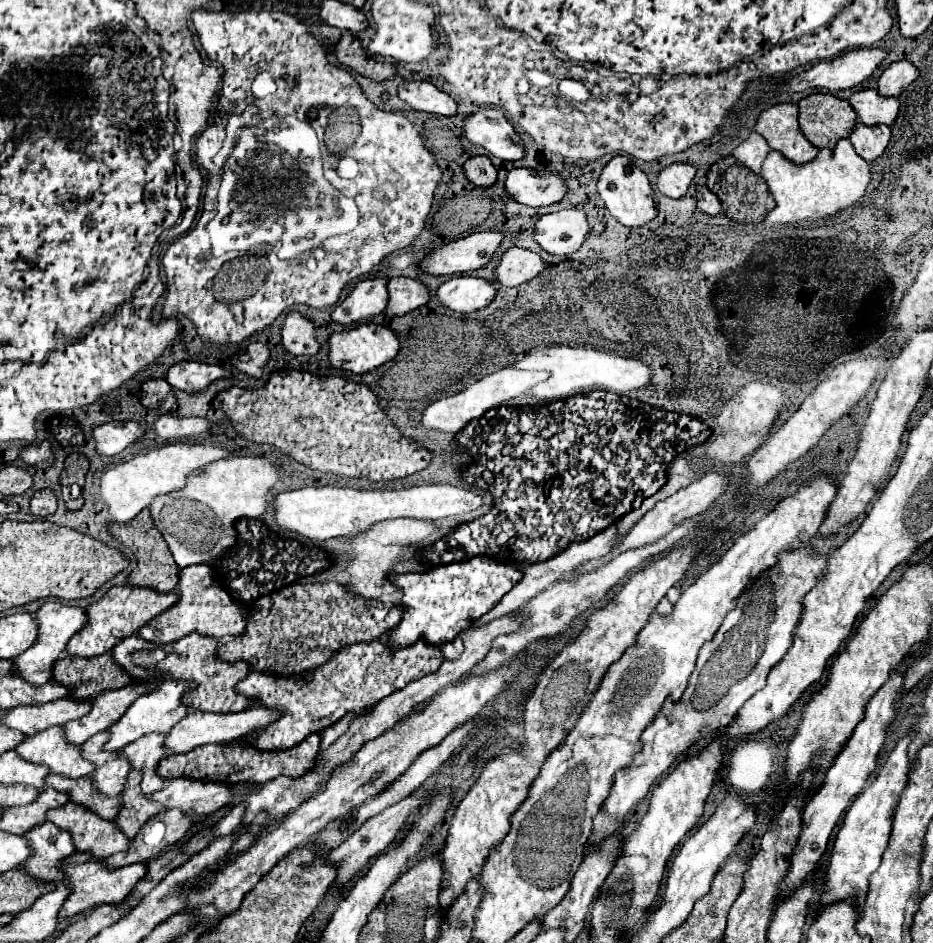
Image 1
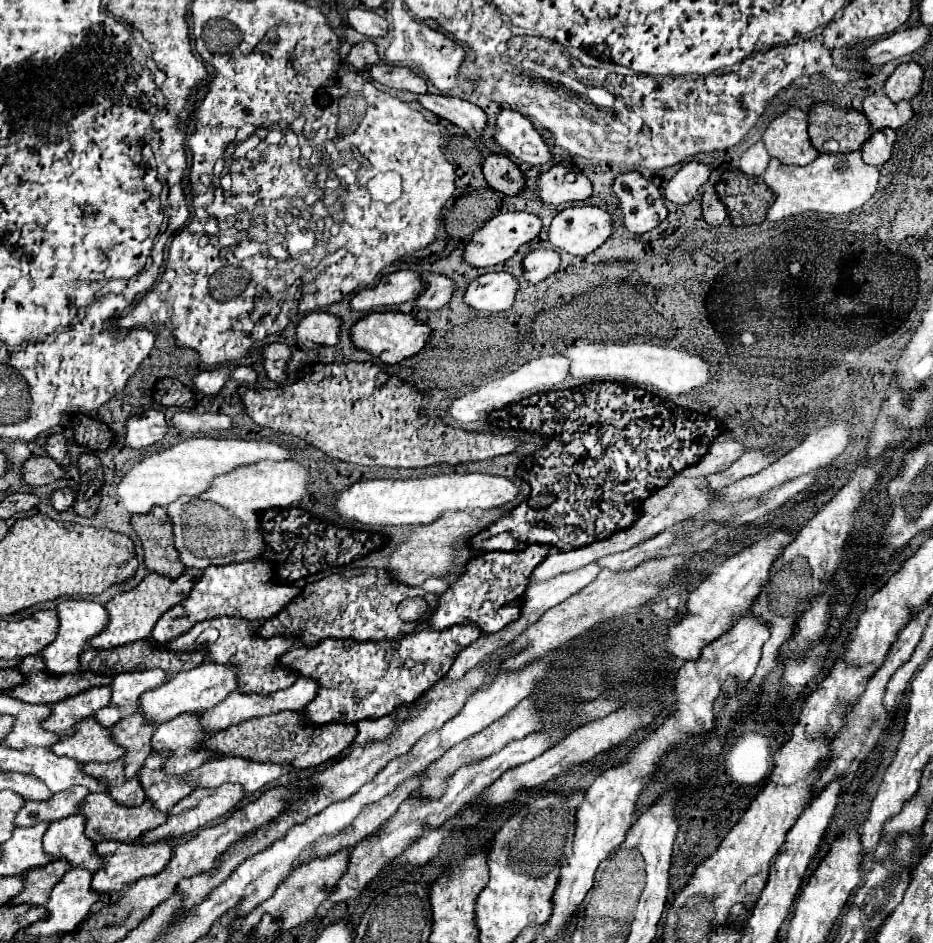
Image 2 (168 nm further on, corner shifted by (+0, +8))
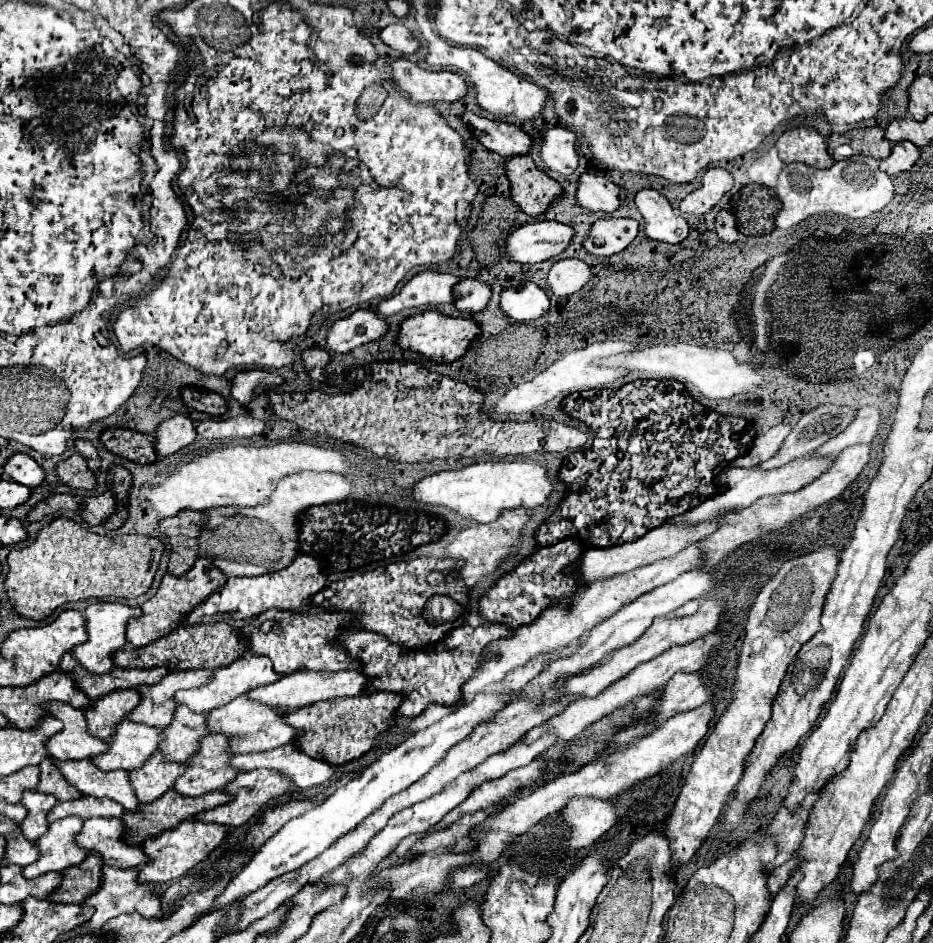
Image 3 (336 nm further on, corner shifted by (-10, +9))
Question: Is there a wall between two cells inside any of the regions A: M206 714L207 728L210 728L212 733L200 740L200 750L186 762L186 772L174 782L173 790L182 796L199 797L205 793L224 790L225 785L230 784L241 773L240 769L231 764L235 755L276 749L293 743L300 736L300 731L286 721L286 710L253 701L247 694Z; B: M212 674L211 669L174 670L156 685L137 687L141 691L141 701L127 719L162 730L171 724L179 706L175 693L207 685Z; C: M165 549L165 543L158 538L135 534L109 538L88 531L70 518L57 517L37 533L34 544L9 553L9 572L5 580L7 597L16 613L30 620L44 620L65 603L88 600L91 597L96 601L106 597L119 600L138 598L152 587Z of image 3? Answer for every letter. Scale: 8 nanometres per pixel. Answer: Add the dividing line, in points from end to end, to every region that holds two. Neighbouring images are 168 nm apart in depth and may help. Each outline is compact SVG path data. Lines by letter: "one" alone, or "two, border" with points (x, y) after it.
A: two, border (212, 733), (219, 732), (227, 735), (230, 738), (229, 748), (235, 754)
B: one
C: one

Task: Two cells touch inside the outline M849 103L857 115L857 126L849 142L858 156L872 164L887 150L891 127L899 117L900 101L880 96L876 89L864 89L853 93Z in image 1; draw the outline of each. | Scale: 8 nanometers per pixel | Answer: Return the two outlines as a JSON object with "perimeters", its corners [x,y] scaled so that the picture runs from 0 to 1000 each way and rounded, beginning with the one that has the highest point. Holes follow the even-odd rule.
{"perimeters":[[[[926,94],[914,99],[910,109],[917,119],[919,128],[928,134],[956,135],[964,124],[965,107],[943,102],[939,94]]],[[[919,128],[919,134],[910,145],[915,160],[930,173],[949,163],[954,152],[955,135],[949,133],[928,134]]]]}

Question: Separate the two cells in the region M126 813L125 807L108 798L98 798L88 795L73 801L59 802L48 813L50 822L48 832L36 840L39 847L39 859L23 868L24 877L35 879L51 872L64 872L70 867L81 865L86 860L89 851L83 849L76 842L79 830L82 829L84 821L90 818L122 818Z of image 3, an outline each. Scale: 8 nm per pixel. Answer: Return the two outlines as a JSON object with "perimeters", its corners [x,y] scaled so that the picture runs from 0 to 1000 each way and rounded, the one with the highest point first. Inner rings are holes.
{"perimeters":[[[[94,843],[78,849],[63,850],[51,862],[51,872],[65,871],[70,866],[84,865],[96,867],[131,867],[135,862],[134,856],[116,846],[105,846]]],[[[84,865],[70,866],[53,875],[51,882],[39,891],[42,911],[25,920],[26,930],[38,932],[55,925],[69,925],[75,919],[87,917],[95,902],[81,893],[90,869]]]]}

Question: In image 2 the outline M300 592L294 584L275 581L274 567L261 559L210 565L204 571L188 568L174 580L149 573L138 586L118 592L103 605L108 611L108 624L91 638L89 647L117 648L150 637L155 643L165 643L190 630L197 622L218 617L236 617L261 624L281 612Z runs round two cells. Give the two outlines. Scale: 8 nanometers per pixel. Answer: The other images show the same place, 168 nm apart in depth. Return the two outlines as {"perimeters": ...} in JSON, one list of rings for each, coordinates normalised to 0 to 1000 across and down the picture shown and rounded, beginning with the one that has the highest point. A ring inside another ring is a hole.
{"perimeters":[[[[284,594],[225,599],[209,617],[202,633],[171,653],[162,670],[162,677],[166,682],[177,682],[204,668],[211,660],[234,654],[253,654],[280,662],[301,649],[322,628],[323,625],[315,619],[295,616],[294,601]]],[[[202,602],[194,611],[183,615],[171,609],[160,608],[148,621],[126,628],[120,636],[110,642],[116,648],[116,662],[113,668],[98,677],[95,686],[104,689],[125,687],[125,685],[134,685],[140,681],[147,681],[147,679],[161,677],[171,653],[178,647],[197,637],[217,609],[218,604]]]]}

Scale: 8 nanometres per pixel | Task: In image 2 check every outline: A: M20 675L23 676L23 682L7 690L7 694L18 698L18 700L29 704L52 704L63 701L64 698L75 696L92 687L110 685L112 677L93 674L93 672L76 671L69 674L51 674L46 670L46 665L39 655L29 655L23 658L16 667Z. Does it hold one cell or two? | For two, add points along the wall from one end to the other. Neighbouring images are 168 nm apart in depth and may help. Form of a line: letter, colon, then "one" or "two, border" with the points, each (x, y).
A: one

